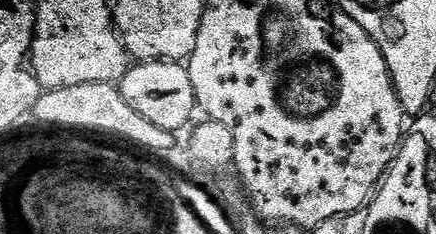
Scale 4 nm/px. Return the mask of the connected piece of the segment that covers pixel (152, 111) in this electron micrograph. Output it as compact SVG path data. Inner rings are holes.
M161 60L136 63L128 67L123 79L118 81L117 87L130 108L137 110L137 114L149 118L154 124L161 124L167 132L182 133L182 128L187 123L188 125L192 123L191 115L196 115L193 82L182 63ZM163 72L167 72L167 84L163 84Z

